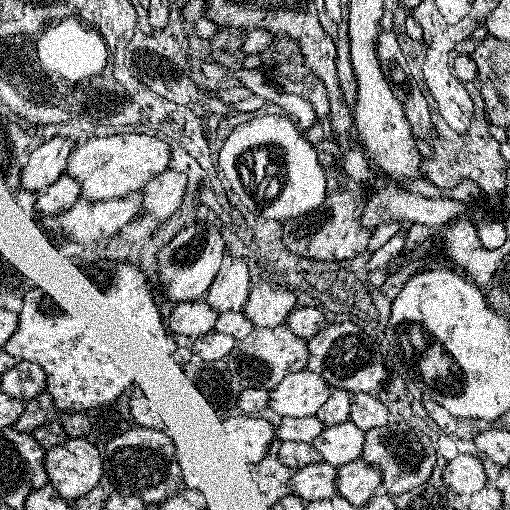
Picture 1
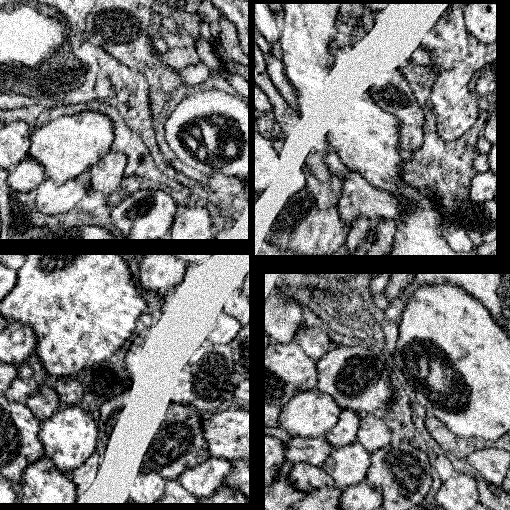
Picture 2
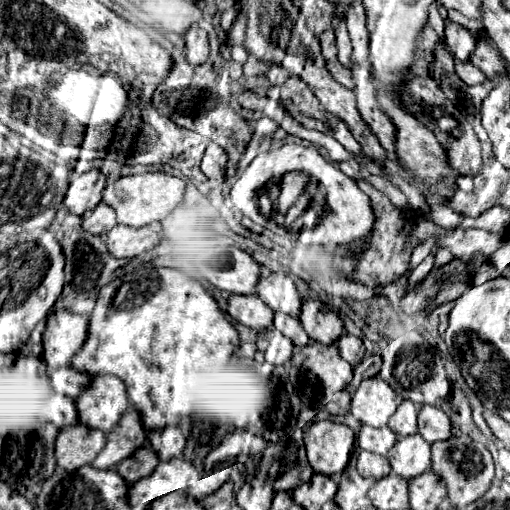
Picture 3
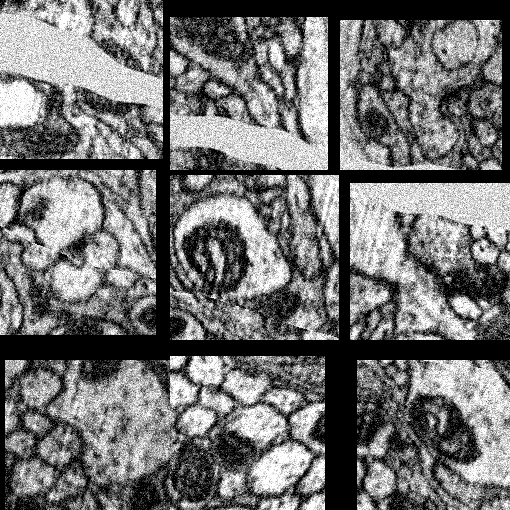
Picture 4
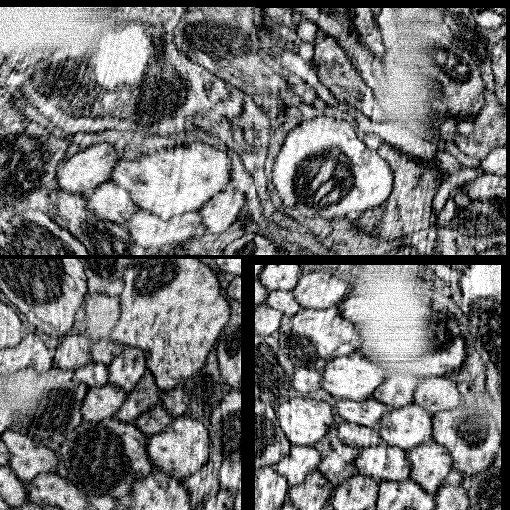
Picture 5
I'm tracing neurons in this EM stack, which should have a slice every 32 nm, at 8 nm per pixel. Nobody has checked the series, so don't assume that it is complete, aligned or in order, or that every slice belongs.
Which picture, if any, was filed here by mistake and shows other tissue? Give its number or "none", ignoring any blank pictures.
none

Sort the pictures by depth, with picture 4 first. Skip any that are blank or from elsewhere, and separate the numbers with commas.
4, 2, 1, 3, 5

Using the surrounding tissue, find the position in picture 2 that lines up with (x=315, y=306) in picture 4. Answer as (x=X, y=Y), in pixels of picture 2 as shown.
(x=328, y=212)

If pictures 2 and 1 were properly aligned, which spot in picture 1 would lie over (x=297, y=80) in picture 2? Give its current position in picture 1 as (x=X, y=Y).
(x=356, y=71)

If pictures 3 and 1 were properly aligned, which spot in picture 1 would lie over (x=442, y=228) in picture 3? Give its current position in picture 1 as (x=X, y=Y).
(x=413, y=198)

